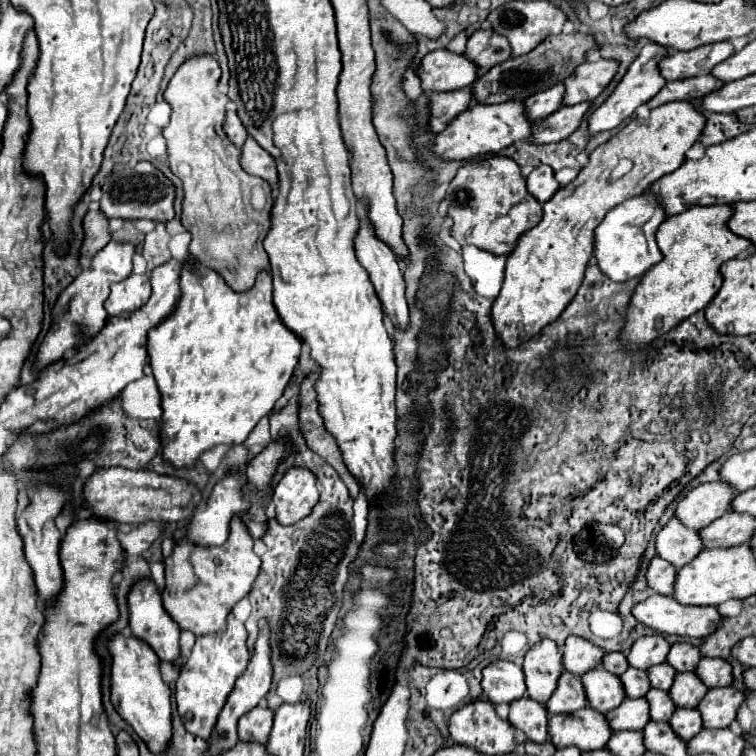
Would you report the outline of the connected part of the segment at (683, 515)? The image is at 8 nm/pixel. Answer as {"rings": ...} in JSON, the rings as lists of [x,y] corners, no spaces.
{"rings":[[[700,484],[678,502],[676,518],[692,530],[702,530],[720,518],[726,510],[730,510],[732,498],[734,492],[728,488],[728,484]]]}

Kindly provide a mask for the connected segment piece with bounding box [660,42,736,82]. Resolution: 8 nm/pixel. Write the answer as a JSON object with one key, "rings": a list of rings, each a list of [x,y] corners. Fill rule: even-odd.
{"rings":[[[730,42],[722,44],[706,44],[702,48],[690,52],[674,52],[660,62],[660,74],[670,80],[692,78],[700,74],[710,74],[712,68],[734,54],[734,46]]]}

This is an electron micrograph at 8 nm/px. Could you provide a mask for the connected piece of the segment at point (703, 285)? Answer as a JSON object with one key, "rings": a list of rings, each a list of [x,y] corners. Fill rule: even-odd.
{"rings":[[[728,204],[694,206],[686,212],[680,212],[678,216],[666,218],[660,224],[656,240],[664,258],[640,278],[642,282],[632,296],[624,328],[624,340],[628,342],[628,348],[636,350],[666,334],[674,324],[680,324],[692,312],[702,310],[716,296],[722,284],[720,266],[752,248],[750,240],[730,232],[728,220],[732,212],[732,206]]]}

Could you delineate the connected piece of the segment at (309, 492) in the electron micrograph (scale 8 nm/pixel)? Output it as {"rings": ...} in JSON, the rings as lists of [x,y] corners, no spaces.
{"rings":[[[290,468],[274,488],[276,520],[280,524],[294,524],[306,518],[318,502],[316,476],[306,468]]]}

